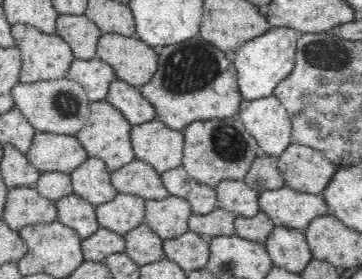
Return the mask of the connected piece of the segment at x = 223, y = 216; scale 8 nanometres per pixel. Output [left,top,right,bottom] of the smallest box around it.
[188,206,236,239]

